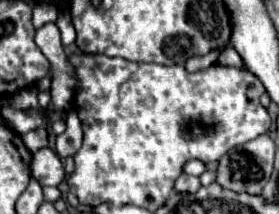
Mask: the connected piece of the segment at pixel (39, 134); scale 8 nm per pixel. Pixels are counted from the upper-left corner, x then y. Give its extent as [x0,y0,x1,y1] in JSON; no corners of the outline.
[22,128,48,152]

